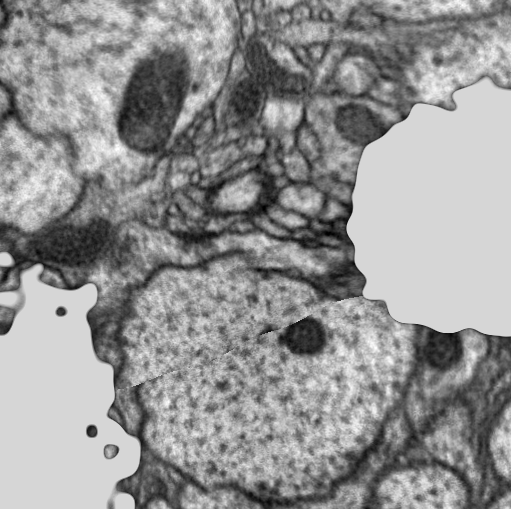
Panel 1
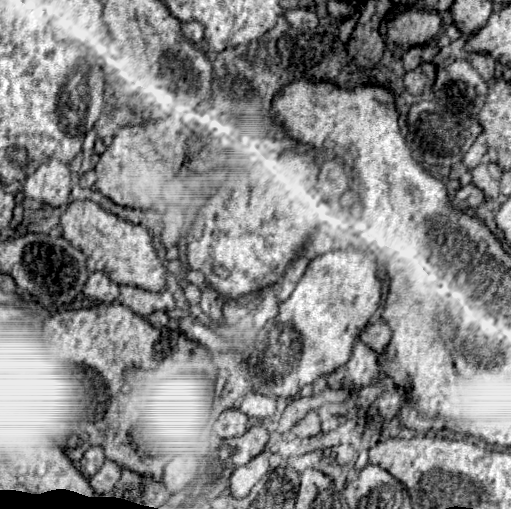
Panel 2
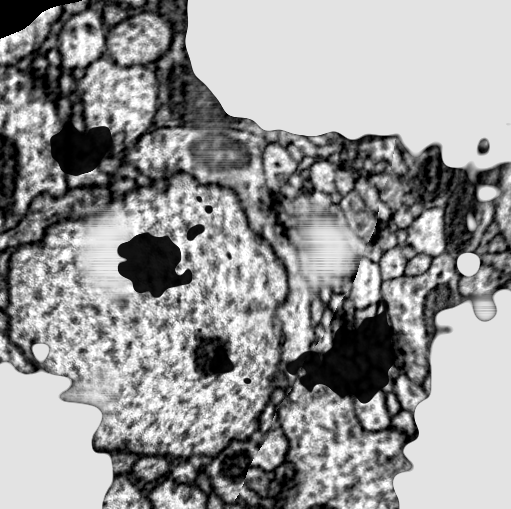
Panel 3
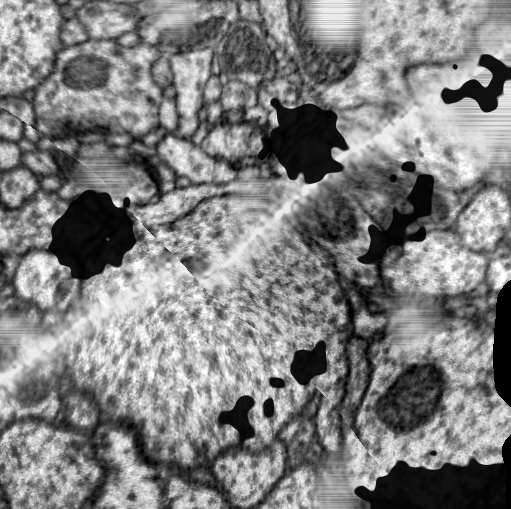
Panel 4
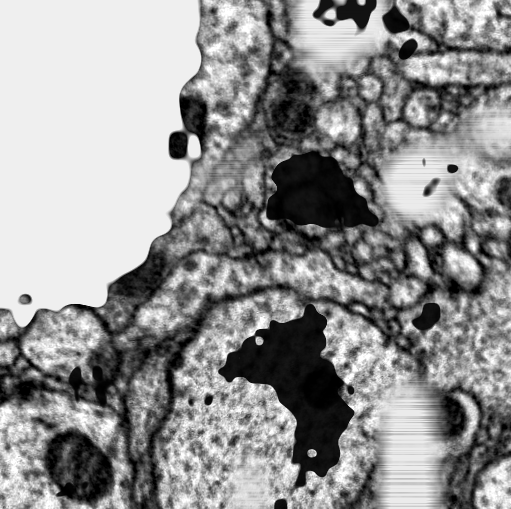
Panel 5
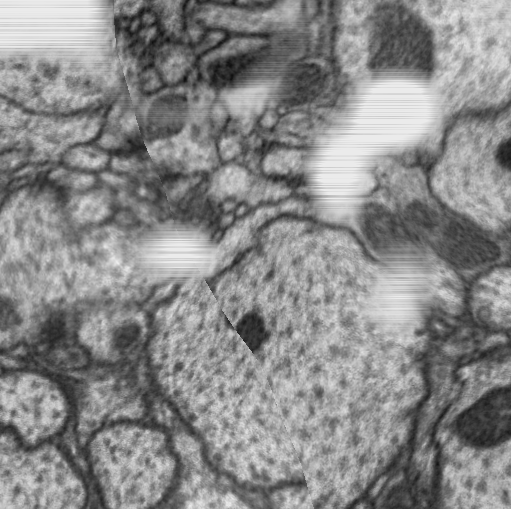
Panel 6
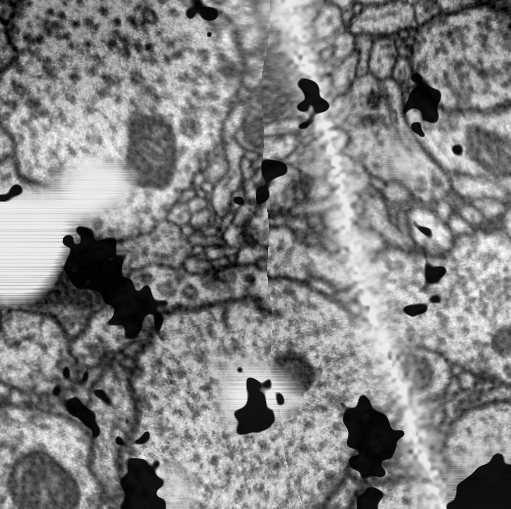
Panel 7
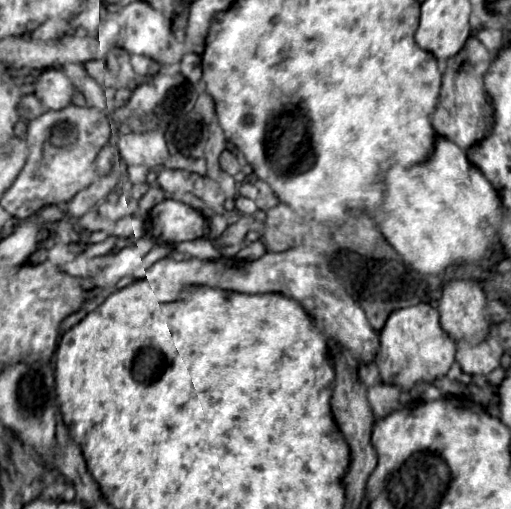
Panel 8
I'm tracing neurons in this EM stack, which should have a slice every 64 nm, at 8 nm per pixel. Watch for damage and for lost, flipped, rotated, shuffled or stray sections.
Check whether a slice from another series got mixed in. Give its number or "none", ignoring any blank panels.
2

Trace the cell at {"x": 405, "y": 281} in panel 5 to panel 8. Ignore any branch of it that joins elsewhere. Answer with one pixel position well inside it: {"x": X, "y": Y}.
{"x": 74, "y": 265}

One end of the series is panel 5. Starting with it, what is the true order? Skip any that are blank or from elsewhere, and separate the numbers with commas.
5, 7, 8, 1, 3, 6, 4

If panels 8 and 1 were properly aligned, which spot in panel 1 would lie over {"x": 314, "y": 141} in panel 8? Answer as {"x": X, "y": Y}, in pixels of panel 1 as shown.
{"x": 123, "y": 109}

